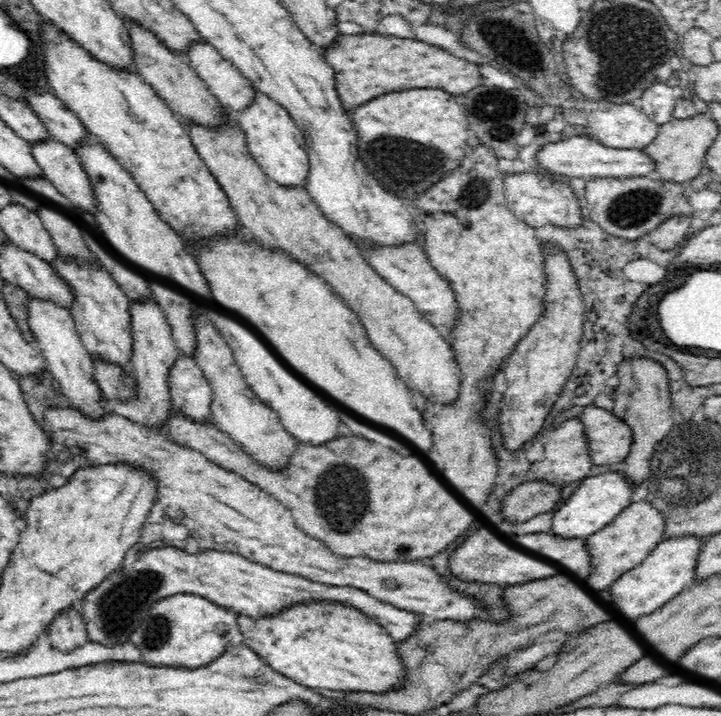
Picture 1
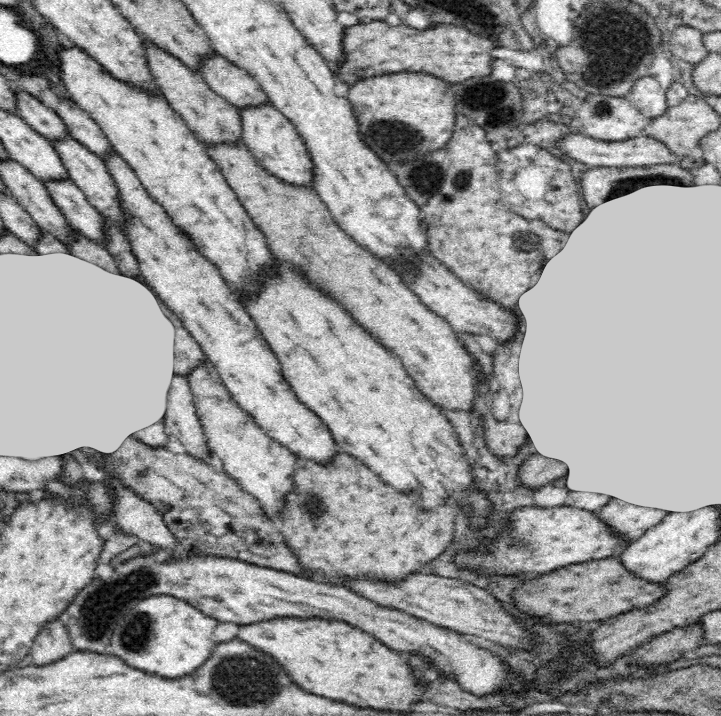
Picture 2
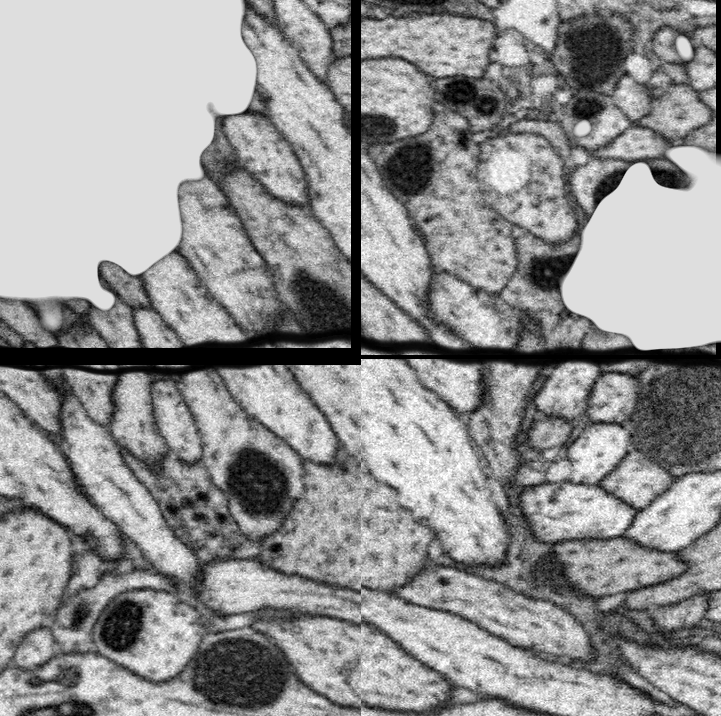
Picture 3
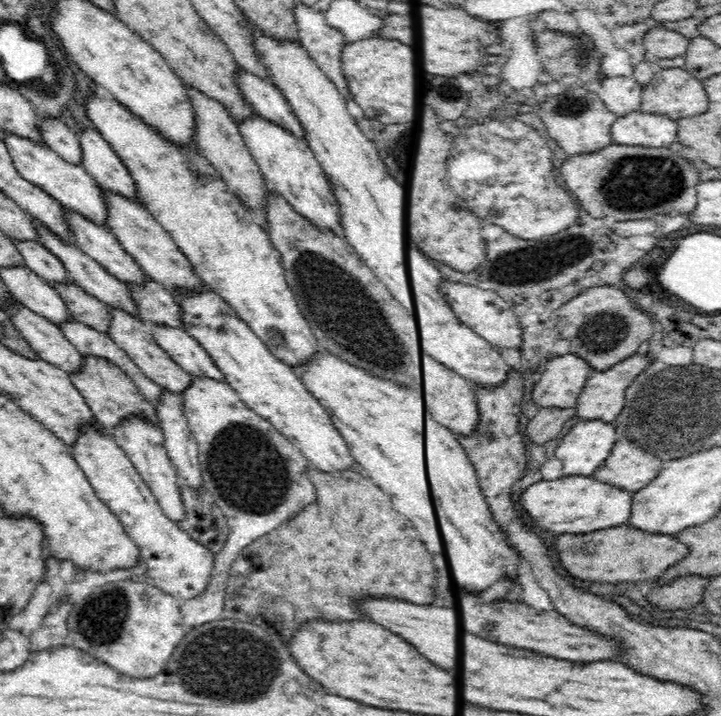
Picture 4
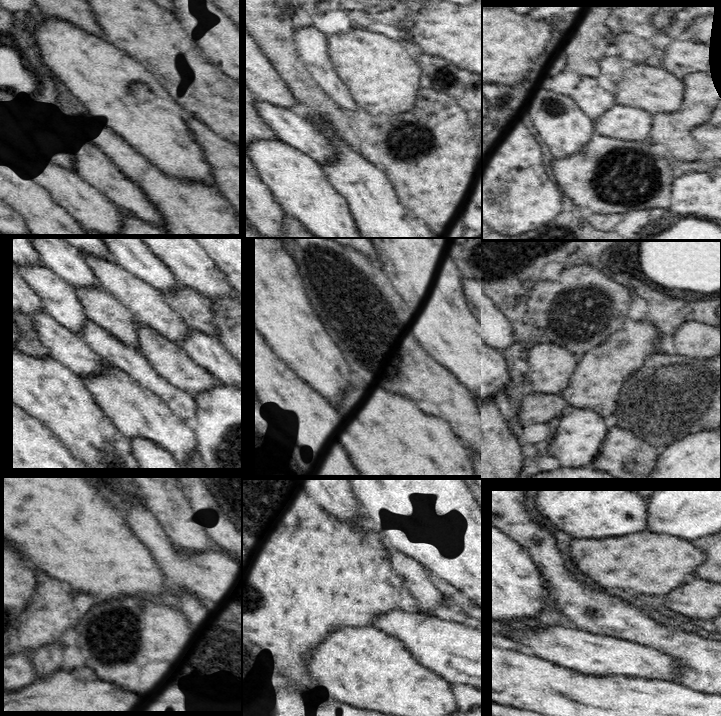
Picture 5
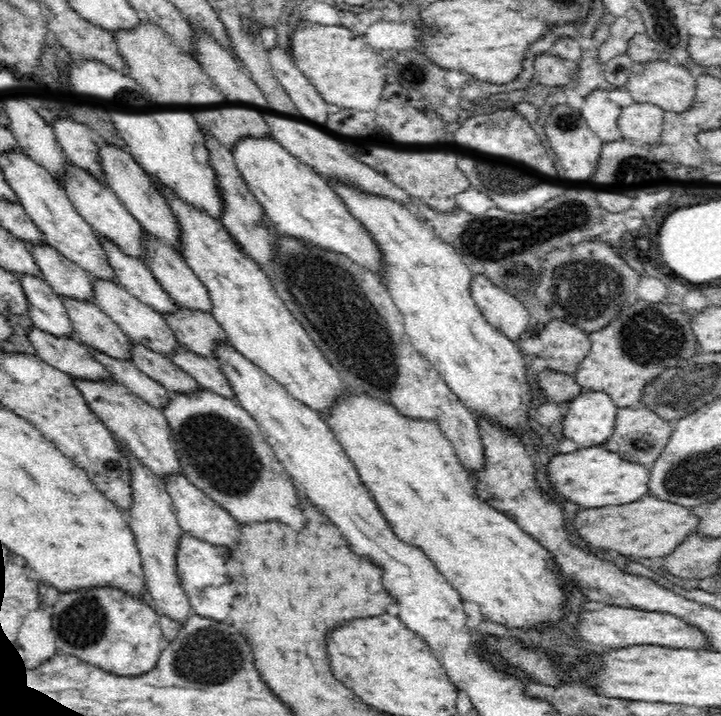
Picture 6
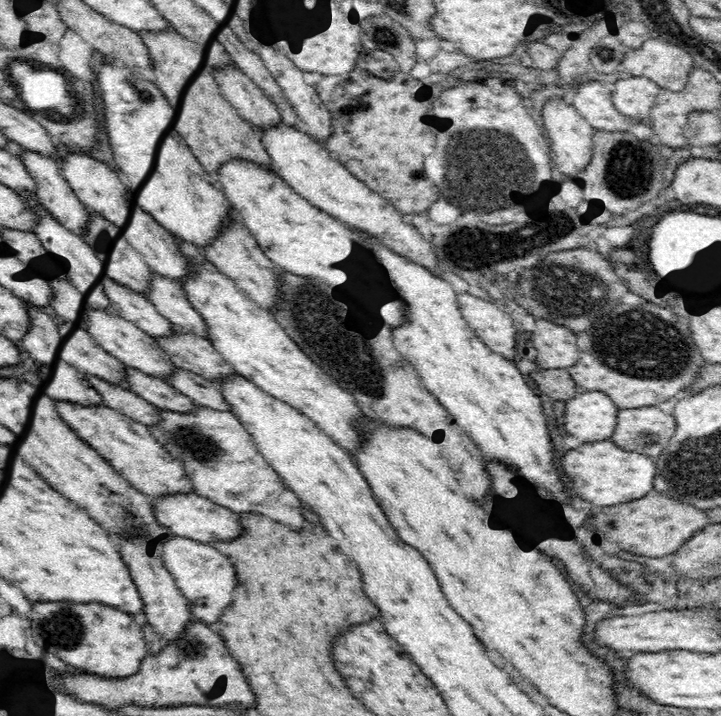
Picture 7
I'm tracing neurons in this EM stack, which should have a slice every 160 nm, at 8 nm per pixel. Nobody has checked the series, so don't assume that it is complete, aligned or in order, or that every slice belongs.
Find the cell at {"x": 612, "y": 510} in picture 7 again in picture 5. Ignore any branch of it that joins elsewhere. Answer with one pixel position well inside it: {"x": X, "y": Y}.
{"x": 653, "y": 562}

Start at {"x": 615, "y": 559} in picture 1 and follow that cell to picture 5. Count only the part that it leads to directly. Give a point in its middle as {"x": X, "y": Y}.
{"x": 624, "y": 454}

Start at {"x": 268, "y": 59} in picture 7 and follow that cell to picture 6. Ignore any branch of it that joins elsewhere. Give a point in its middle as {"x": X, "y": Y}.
{"x": 307, "y": 102}

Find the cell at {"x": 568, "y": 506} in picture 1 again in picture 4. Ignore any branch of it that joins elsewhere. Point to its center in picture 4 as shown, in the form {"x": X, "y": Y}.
{"x": 588, "y": 444}

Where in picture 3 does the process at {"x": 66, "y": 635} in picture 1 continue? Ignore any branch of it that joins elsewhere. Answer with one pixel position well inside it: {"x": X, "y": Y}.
{"x": 38, "y": 647}

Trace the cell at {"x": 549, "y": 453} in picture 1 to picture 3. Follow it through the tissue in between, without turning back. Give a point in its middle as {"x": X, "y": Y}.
{"x": 566, "y": 393}

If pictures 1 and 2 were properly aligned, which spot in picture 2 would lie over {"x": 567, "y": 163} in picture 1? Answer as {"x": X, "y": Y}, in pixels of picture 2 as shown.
{"x": 570, "y": 158}

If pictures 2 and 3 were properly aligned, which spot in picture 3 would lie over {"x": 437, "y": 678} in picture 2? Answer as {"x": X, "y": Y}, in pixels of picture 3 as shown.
{"x": 437, "y": 673}

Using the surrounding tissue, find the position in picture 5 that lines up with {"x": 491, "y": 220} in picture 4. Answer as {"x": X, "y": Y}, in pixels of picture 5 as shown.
{"x": 490, "y": 217}

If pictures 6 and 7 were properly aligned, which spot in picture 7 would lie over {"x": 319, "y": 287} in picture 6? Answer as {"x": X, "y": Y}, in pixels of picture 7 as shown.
{"x": 309, "y": 302}

